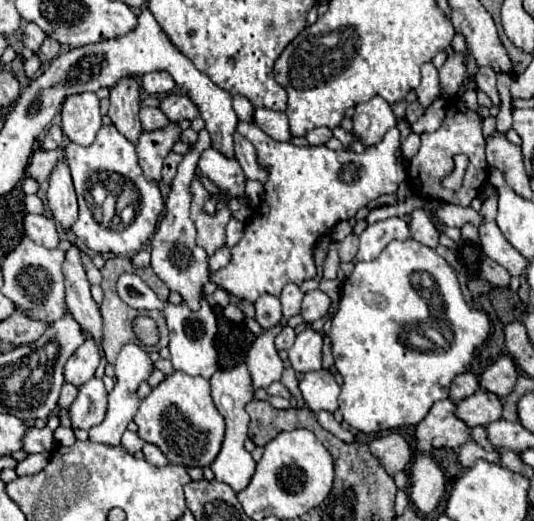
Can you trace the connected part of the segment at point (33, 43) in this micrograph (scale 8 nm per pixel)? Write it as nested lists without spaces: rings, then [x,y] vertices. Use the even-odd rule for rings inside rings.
[[[27,24],[25,30],[23,30],[23,44],[31,52],[39,52],[39,48],[41,48],[45,38],[47,36],[43,34],[43,30],[39,30],[39,26],[35,26],[35,24]]]

